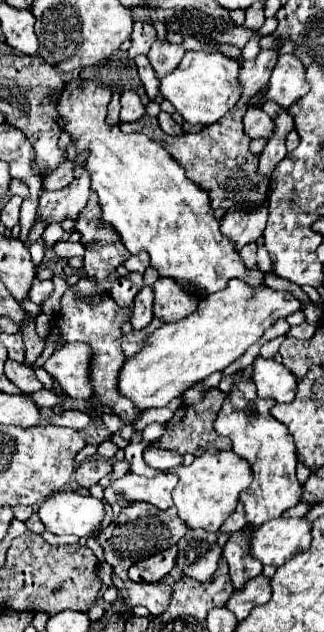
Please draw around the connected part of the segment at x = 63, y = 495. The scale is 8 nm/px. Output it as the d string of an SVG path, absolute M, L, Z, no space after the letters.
M62 490L44 500L38 516L52 534L88 536L104 520L104 504L92 496L80 496L74 490Z

